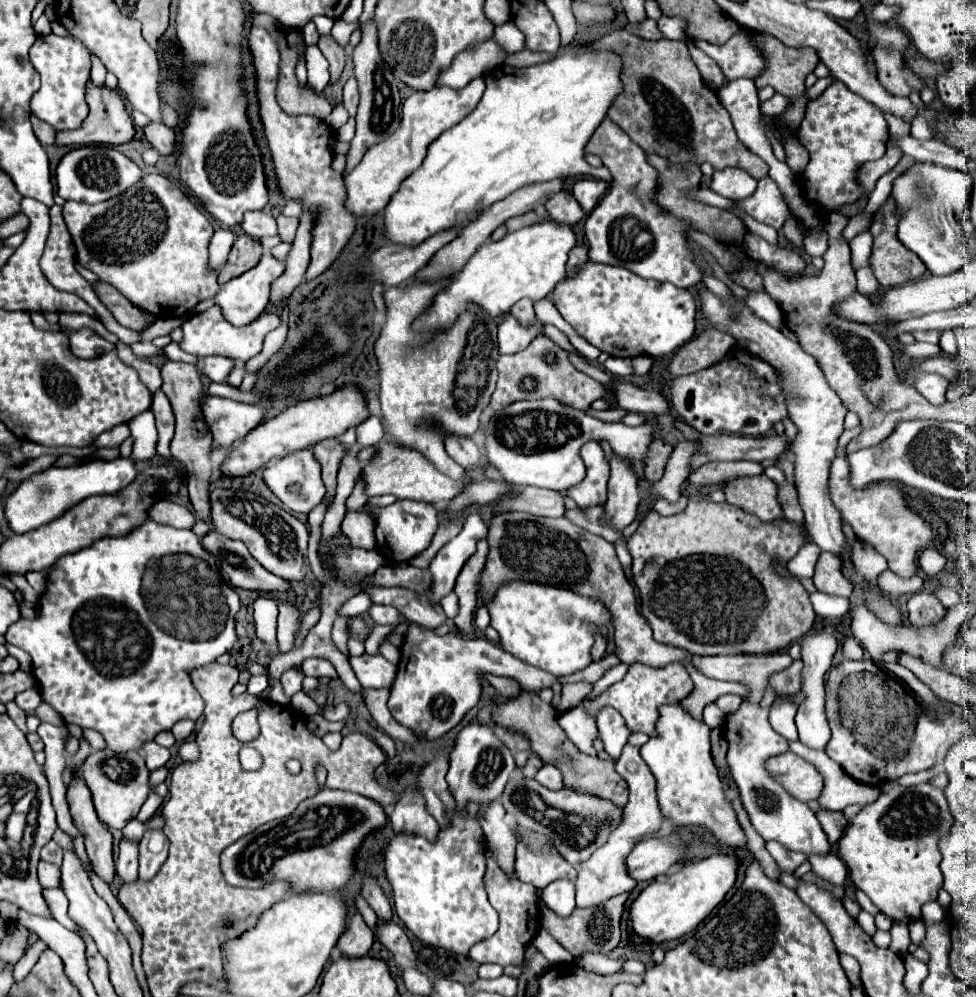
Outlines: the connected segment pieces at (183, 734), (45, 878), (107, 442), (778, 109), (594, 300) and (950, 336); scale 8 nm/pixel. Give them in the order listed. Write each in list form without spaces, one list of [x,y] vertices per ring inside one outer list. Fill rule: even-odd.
[[[178,720],[174,724],[174,728],[172,728],[172,734],[174,734],[174,738],[178,742],[182,742],[182,740],[186,740],[192,734],[192,730],[194,730],[194,722],[192,720]]]
[[[48,862],[38,864],[38,880],[42,888],[58,888],[60,886],[60,868]]]
[[[120,424],[120,426],[116,426],[116,428],[112,428],[112,430],[104,432],[104,434],[100,434],[100,436],[92,442],[92,446],[96,446],[96,448],[120,448],[120,444],[122,444],[128,436],[130,436],[128,424]]]
[[[774,94],[770,100],[762,102],[760,110],[764,116],[780,116],[788,106],[792,104],[792,100],[788,96],[782,96],[782,94]]]
[[[588,262],[576,278],[564,280],[554,288],[552,300],[562,318],[582,338],[616,358],[668,356],[694,334],[696,304],[688,290],[670,282],[640,278],[620,266]]]
[[[946,330],[942,336],[940,336],[940,342],[938,342],[940,350],[950,354],[950,356],[956,356],[958,354],[958,346],[956,346],[956,338],[954,338],[954,332],[952,330]]]

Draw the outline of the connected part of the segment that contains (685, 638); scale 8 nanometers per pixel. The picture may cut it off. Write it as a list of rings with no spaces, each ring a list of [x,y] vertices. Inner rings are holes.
[[[708,462],[690,474],[690,502],[684,512],[674,516],[660,516],[646,512],[636,532],[626,540],[632,556],[634,584],[640,592],[640,612],[648,620],[654,638],[662,644],[684,648],[698,656],[716,654],[770,654],[788,648],[796,638],[804,636],[816,620],[810,596],[804,586],[790,576],[780,576],[776,564],[786,566],[800,548],[800,528],[794,522],[764,524],[752,514],[726,504],[714,504],[698,494],[698,486],[714,486],[738,476],[762,474],[758,462]]]

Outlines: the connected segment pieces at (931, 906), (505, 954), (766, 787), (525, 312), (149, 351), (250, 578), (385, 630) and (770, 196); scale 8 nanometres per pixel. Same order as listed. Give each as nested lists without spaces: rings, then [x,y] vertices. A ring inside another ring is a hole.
[[[928,902],[924,908],[922,908],[922,920],[926,924],[938,924],[944,920],[944,910],[940,908],[938,902]]]
[[[484,840],[484,854],[486,854],[486,866],[488,866],[486,876],[484,876],[484,886],[486,886],[490,904],[500,914],[500,928],[496,930],[496,934],[492,938],[486,938],[486,940],[474,944],[470,950],[470,958],[476,960],[478,964],[500,964],[500,966],[516,964],[516,966],[520,966],[524,962],[524,948],[534,940],[534,936],[538,934],[538,928],[540,928],[540,910],[538,910],[538,902],[534,898],[534,886],[524,884],[518,878],[508,880],[502,874],[502,870],[498,868],[486,840]]]
[[[742,700],[740,708],[734,714],[726,716],[726,724],[722,726],[722,730],[728,742],[726,762],[730,768],[730,776],[740,790],[740,800],[744,802],[742,806],[748,812],[752,826],[766,842],[776,840],[790,850],[804,852],[806,856],[814,852],[822,854],[830,850],[830,844],[816,814],[808,808],[808,804],[792,798],[792,794],[788,794],[784,786],[780,786],[780,782],[776,782],[768,774],[768,770],[764,770],[764,762],[768,758],[784,754],[784,750],[788,750],[788,740],[776,734],[776,730],[772,730],[768,722],[770,710],[772,706],[760,706],[752,704],[750,700]]]
[[[524,298],[520,302],[516,302],[510,310],[510,314],[522,324],[522,326],[532,326],[532,322],[536,322],[536,314],[534,314],[534,302],[530,298]]]
[[[136,342],[131,345],[131,349],[138,357],[164,356],[162,349],[156,348],[151,342]]]
[[[210,530],[202,538],[202,546],[208,552],[212,552],[216,558],[224,560],[224,564],[220,564],[220,568],[226,576],[230,576],[232,586],[238,586],[238,588],[244,588],[244,590],[260,590],[260,592],[274,592],[274,590],[280,592],[280,590],[290,588],[286,580],[264,570],[250,556],[244,542],[224,538],[222,534]]]
[[[376,625],[367,640],[364,643],[365,652],[374,655],[378,652],[379,644],[396,626],[381,626]]]
[[[770,178],[758,180],[758,188],[756,188],[754,196],[738,202],[738,206],[744,208],[754,220],[768,224],[776,230],[782,228],[782,224],[786,222],[786,218],[790,214],[778,186]]]

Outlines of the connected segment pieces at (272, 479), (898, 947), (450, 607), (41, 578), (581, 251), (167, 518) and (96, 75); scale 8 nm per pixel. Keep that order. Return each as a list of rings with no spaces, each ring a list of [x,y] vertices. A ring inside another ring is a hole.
[[[310,448],[298,450],[296,454],[290,454],[290,456],[284,456],[284,458],[270,462],[264,468],[264,482],[288,506],[289,510],[304,512],[304,514],[308,514],[326,494],[326,486],[324,486],[324,480],[322,480],[322,466],[314,458]]]
[[[894,922],[892,928],[890,928],[890,934],[892,934],[890,950],[896,952],[898,956],[906,956],[906,950],[908,950],[908,946],[910,946],[910,932],[908,932],[908,926]]]
[[[450,592],[446,598],[442,598],[440,606],[442,606],[442,610],[444,610],[444,614],[448,618],[454,618],[458,614],[458,598],[456,598],[456,594]]]
[[[28,572],[25,575],[28,583],[32,586],[32,588],[38,593],[44,593],[46,589],[46,577],[41,572]]]
[[[574,246],[568,254],[568,268],[584,264],[588,260],[588,248],[586,246]]]
[[[164,498],[154,502],[154,506],[150,506],[148,514],[160,524],[170,524],[176,528],[192,528],[192,524],[194,524],[192,512],[188,512],[184,506],[164,500]]]
[[[92,57],[92,67],[90,79],[97,87],[102,87],[106,78],[107,70],[102,62],[96,57]]]

